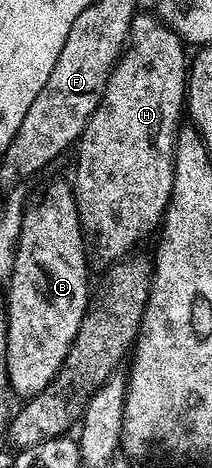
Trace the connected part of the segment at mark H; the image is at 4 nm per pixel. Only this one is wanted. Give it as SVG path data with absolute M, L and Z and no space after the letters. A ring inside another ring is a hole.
M134 16L129 40L109 72L99 107L95 107L75 146L77 170L71 176L71 188L77 200L77 215L92 252L94 249L104 263L132 254L129 252L160 226L173 189L173 142L179 127L177 119L182 117L187 101L186 46L164 21L153 17Z

